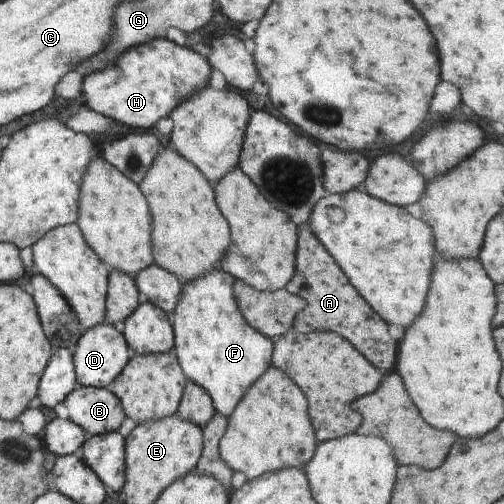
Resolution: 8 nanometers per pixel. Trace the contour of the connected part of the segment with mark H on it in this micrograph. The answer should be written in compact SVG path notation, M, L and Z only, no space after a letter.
M154 38L154 42L146 42L134 48L128 48L118 56L114 64L104 66L102 70L88 72L82 80L82 96L85 104L90 110L98 114L103 114L110 118L130 126L134 130L148 130L152 128L158 120L170 117L172 110L184 102L192 92L206 88L212 72L208 60L196 53L190 47L178 46L166 38Z

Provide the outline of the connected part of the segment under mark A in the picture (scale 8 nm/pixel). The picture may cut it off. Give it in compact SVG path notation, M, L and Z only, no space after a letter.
M308 230L297 231L295 267L296 272L285 289L303 298L307 304L294 318L292 329L302 334L318 330L335 332L355 346L380 372L392 370L396 364L398 342L388 333L387 322L358 294L334 258Z

